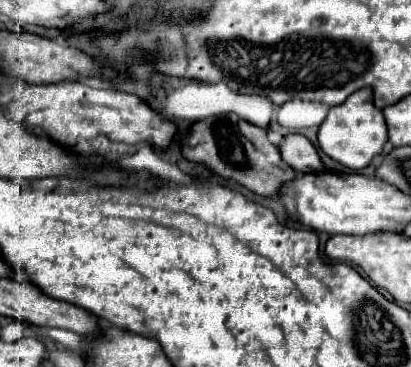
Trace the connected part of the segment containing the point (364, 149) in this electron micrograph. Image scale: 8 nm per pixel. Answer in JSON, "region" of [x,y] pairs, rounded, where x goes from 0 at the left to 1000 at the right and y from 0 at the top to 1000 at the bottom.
{"region":[[[878,240],[864,256],[844,267],[839,283],[810,289],[791,322],[791,332],[776,343],[776,398],[781,409],[830,441],[835,452],[854,463],[878,463],[898,452],[898,441],[932,414],[932,398],[942,387],[942,338],[932,322],[932,305],[908,283],[908,245]]]}

